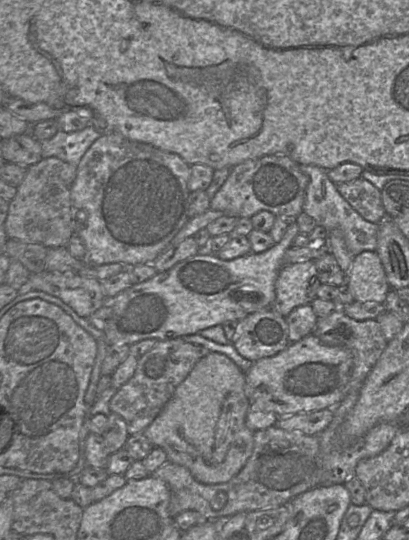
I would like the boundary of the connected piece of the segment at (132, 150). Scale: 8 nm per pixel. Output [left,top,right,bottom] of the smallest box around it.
[70,134,190,269]

